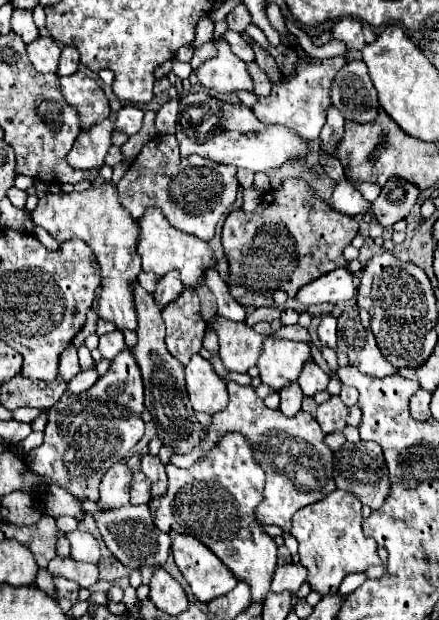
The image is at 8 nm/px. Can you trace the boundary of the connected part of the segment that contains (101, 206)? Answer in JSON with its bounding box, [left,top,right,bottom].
[31,181,141,329]

